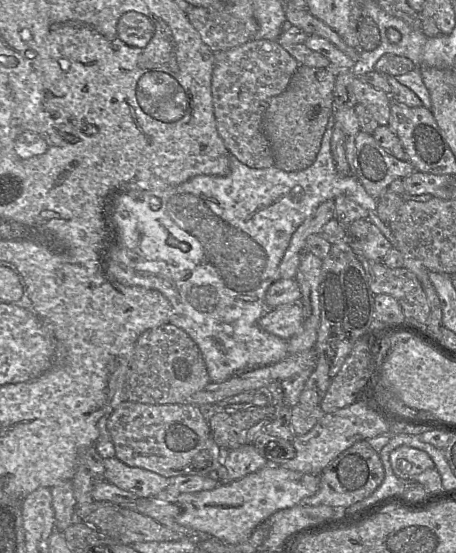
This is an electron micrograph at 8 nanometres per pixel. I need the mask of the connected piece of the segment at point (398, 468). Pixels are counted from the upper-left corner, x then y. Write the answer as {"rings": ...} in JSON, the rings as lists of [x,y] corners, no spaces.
{"rings":[[[400,446],[390,453],[390,465],[393,473],[402,481],[413,475],[435,468],[430,456],[419,449]]]}

